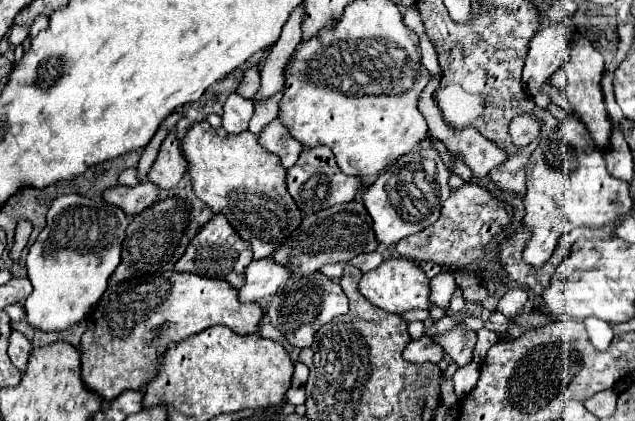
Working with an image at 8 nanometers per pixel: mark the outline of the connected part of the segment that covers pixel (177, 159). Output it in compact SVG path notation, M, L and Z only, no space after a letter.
M169 132L159 148L159 156L153 168L147 174L147 180L163 190L169 190L177 186L177 182L183 178L185 172L187 172L187 162L179 150L177 136L175 132Z

